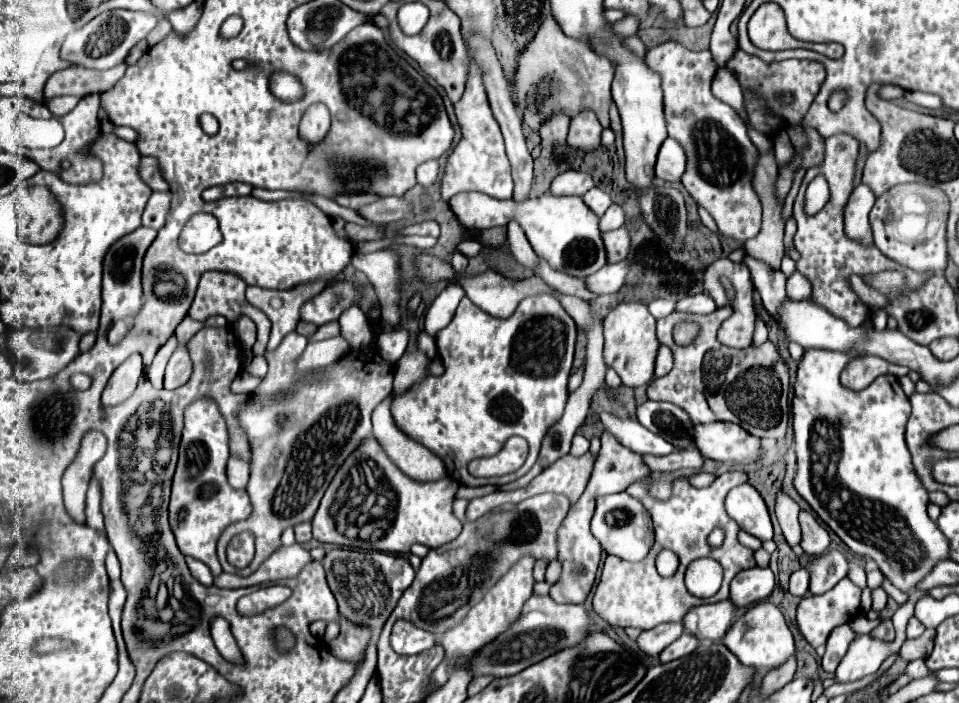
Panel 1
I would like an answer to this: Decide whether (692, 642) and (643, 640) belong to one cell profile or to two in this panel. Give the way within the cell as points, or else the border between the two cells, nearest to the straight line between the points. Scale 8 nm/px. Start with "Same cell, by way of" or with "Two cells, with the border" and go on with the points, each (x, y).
Two cells, with the border (657, 658), (664, 649), (667, 649), (685, 632)

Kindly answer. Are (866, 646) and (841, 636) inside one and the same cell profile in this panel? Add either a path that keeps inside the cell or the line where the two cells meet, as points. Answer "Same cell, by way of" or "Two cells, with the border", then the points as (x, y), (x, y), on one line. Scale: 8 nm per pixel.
Two cells, with the border (835, 674), (836, 669), (840, 664), (840, 661), (848, 652), (848, 649), (850, 648), (852, 641), (857, 637), (857, 635)

